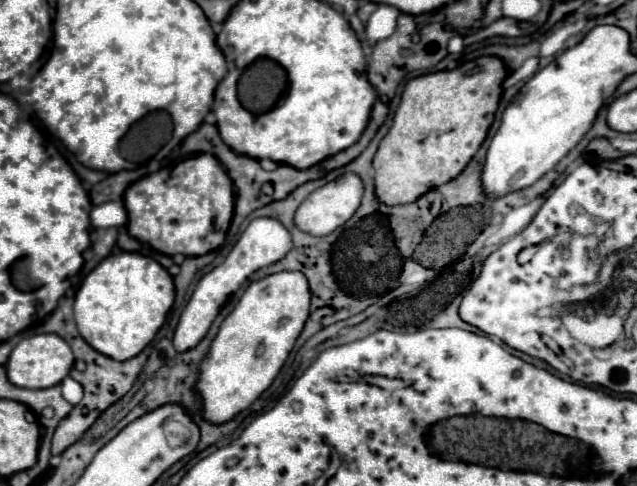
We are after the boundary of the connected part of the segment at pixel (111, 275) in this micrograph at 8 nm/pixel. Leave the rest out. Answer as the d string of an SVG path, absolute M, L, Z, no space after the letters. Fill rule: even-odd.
M123 251L105 257L85 277L74 297L74 320L81 337L95 351L115 361L127 361L151 343L174 299L174 279L155 259Z

